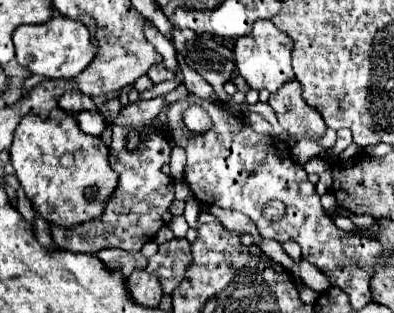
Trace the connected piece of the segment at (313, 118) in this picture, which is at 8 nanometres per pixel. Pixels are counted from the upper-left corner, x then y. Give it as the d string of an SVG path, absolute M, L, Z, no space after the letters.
M296 80L286 82L278 92L270 94L268 104L274 108L280 126L290 136L300 136L304 128L312 128L314 132L324 132L326 128L322 114L302 98L302 84Z

